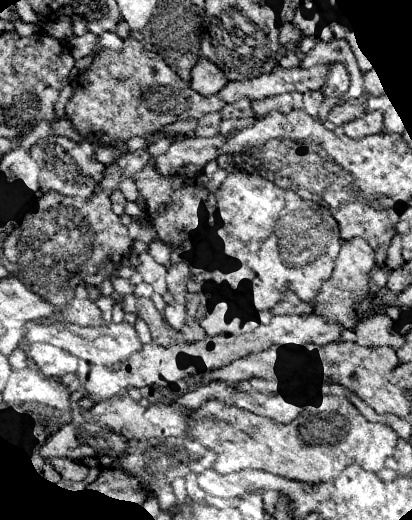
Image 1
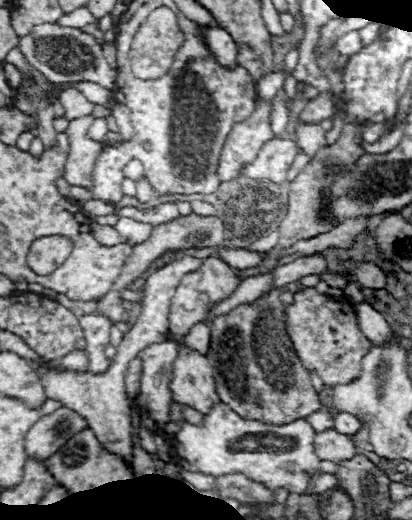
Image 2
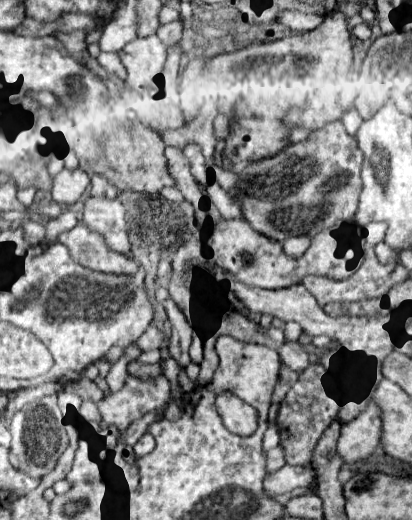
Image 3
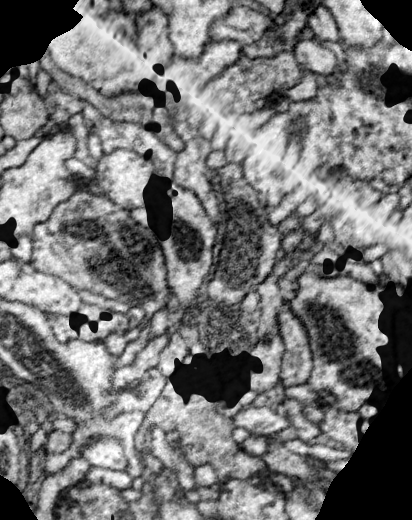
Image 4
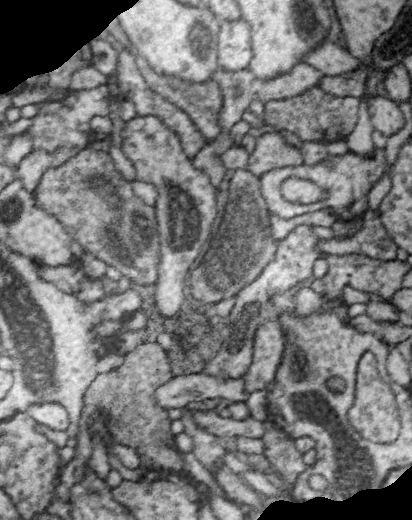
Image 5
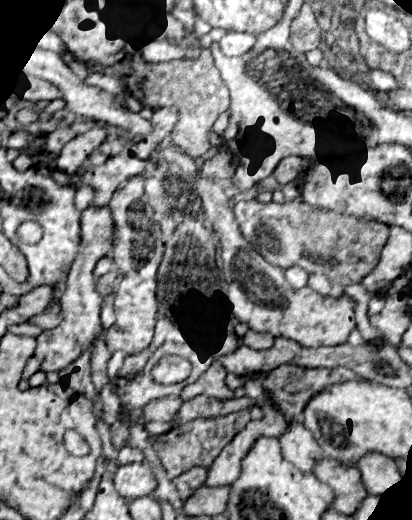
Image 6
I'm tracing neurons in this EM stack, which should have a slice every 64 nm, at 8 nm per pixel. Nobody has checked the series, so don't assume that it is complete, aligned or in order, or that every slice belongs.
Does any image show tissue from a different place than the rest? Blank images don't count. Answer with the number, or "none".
1

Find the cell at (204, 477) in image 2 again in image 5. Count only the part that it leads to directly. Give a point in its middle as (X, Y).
(20, 97)

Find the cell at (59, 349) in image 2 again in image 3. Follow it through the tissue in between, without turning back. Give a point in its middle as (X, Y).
(313, 403)

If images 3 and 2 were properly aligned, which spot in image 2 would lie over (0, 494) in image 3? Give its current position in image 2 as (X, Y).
(18, 4)

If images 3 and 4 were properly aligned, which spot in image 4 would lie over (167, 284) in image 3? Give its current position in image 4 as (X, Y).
(265, 283)

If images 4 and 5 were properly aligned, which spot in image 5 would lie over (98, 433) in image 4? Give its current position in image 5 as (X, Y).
(44, 384)

